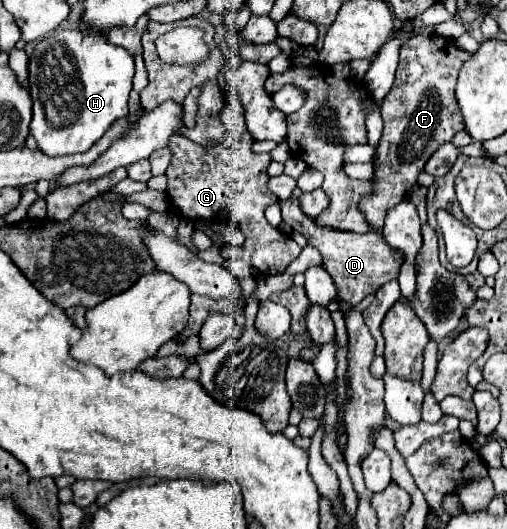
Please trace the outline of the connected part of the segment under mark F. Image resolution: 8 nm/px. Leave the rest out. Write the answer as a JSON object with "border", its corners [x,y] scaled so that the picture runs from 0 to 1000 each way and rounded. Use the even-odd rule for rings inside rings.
{"border":[[[821,64],[805,76],[801,87],[793,87],[777,163],[750,197],[750,216],[753,216],[753,227],[757,227],[757,253],[750,261],[750,272],[742,276],[738,336],[730,340],[734,363],[718,367],[714,378],[710,378],[710,401],[722,408],[722,420],[730,423],[734,435],[753,439],[753,423],[757,423],[765,393],[773,393],[777,386],[797,378],[805,359],[813,359],[824,348],[824,329],[832,325],[840,302],[876,268],[888,268],[899,250],[915,246],[915,223],[911,223],[911,212],[903,204],[895,166],[899,166],[899,155],[903,155],[907,129],[931,106],[935,102],[907,95],[892,72],[876,72],[868,64]]]}

